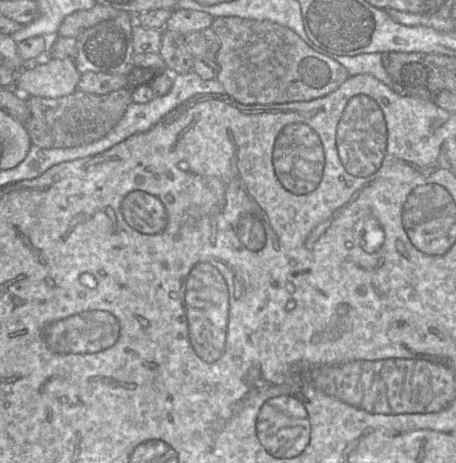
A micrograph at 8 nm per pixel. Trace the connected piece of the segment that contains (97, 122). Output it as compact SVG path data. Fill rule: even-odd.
M128 87L104 95L86 93L76 89L59 98L27 96L30 118L24 124L33 145L41 148L72 148L103 138L123 117L133 102Z

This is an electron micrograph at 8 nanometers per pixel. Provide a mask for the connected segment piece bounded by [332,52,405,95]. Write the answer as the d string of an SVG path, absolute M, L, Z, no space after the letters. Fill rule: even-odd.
M333 52L332 58L343 65L350 76L371 74L394 92L405 95L404 87L395 82L385 70L382 64L382 53L361 53L355 56L345 56Z

